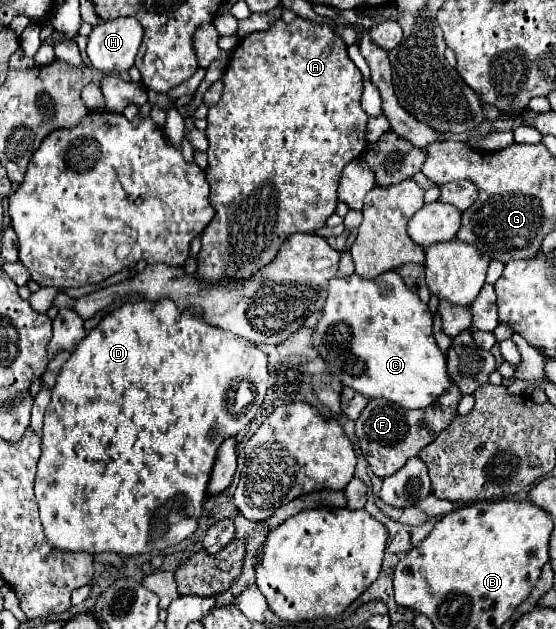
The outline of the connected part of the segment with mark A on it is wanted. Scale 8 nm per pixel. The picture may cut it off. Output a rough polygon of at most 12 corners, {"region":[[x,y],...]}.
{"region":[[328,25],[242,39],[208,109],[196,277],[248,281],[366,151]]}

